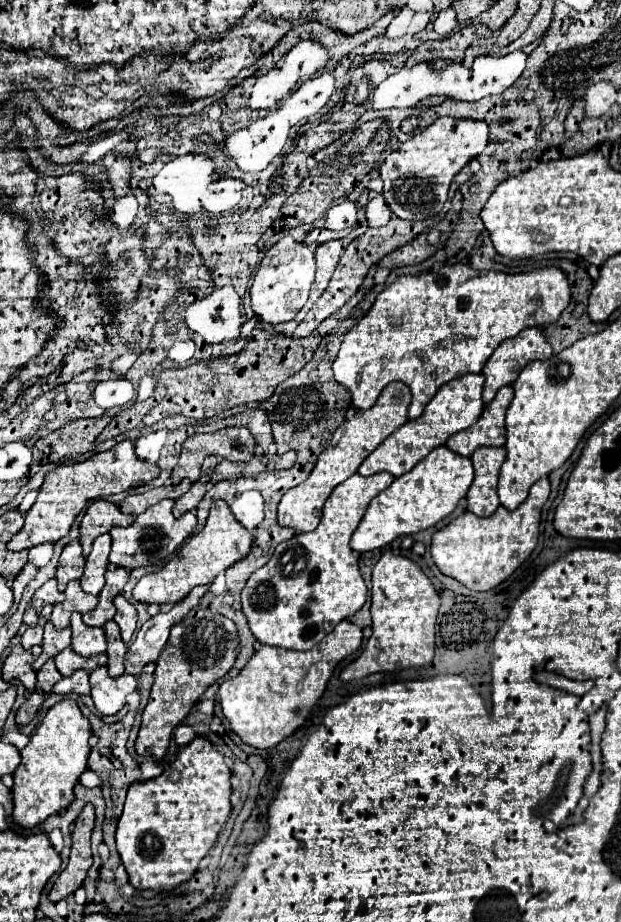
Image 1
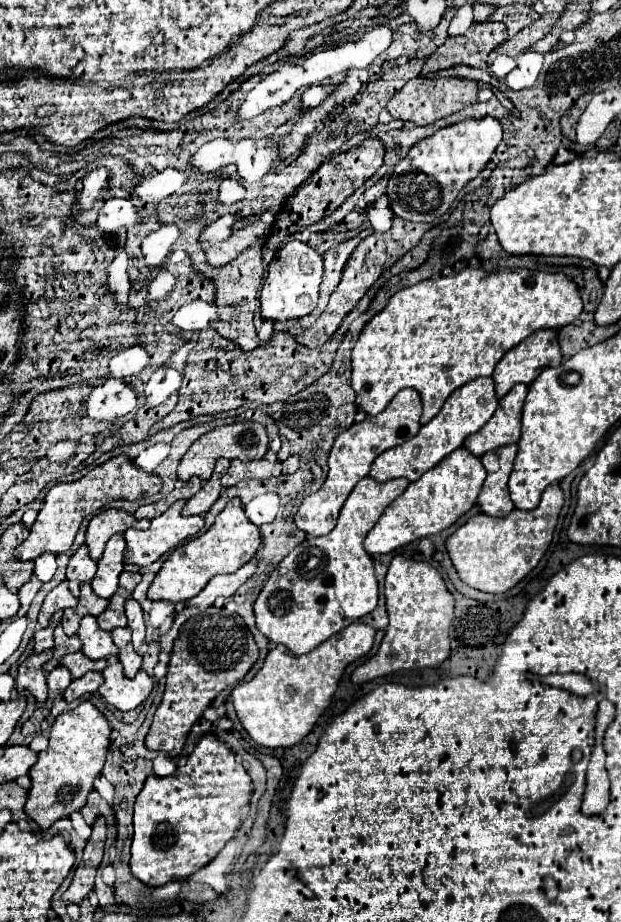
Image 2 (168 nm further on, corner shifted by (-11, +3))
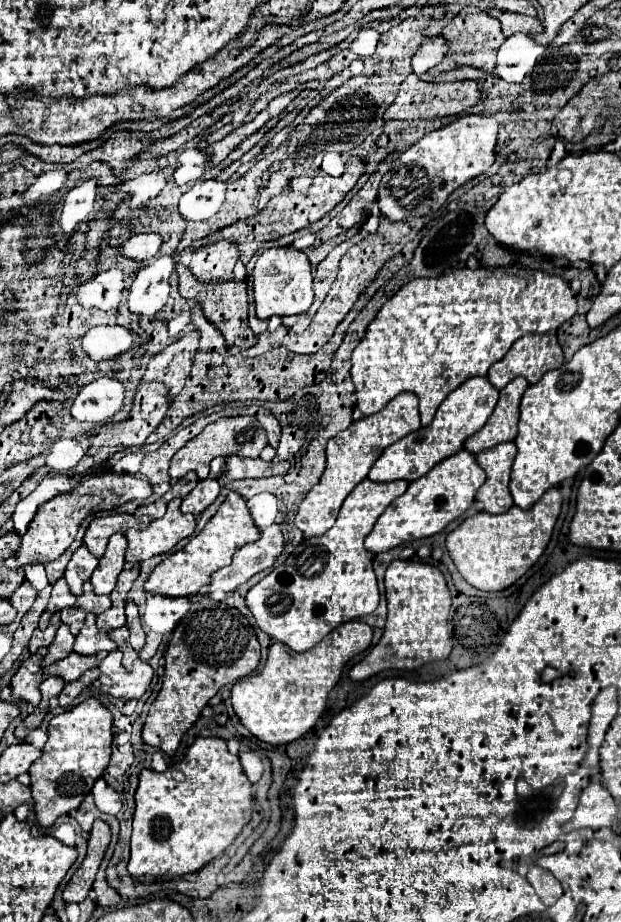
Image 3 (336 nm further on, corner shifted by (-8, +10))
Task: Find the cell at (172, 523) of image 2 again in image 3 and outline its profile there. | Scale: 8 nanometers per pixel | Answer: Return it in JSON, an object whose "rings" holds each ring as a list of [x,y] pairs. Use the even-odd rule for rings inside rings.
{"rings":[[[172,499],[164,517],[154,519],[142,531],[130,529],[124,533],[128,539],[126,561],[140,563],[154,555],[168,553],[180,539],[190,537],[194,533],[196,517],[192,513],[182,513],[180,503],[180,499]]]}

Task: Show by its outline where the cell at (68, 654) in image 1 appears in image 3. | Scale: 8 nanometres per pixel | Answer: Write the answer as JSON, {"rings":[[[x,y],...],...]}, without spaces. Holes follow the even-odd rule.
{"rings":[[[70,653],[66,659],[60,659],[58,663],[46,667],[48,675],[60,675],[66,683],[78,679],[86,669],[98,667],[100,661],[106,657],[108,653],[96,653],[96,655],[78,655],[78,653]]]}

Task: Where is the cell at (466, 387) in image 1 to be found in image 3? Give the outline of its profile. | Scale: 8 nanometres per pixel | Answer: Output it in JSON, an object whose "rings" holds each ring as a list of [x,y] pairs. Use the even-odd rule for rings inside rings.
{"rings":[[[486,377],[468,379],[462,387],[454,389],[440,403],[440,407],[428,427],[418,429],[418,431],[402,437],[400,441],[392,443],[390,447],[386,447],[384,453],[380,455],[380,459],[372,465],[368,479],[386,483],[386,481],[396,481],[396,479],[414,481],[414,479],[426,475],[438,461],[460,451],[466,437],[474,435],[476,431],[480,431],[484,427],[484,423],[488,421],[488,417],[494,411],[496,401],[498,401],[498,389],[492,387],[492,383]]]}

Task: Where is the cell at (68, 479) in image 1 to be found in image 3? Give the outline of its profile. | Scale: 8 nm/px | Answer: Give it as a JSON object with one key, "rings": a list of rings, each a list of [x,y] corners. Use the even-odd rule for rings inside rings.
{"rings":[[[100,471],[100,473],[90,473],[86,475],[72,491],[60,493],[52,497],[50,501],[42,503],[28,525],[26,535],[22,537],[20,549],[4,561],[6,567],[18,569],[28,563],[48,563],[58,559],[74,541],[76,531],[88,515],[94,515],[98,511],[110,511],[126,501],[132,499],[148,499],[152,495],[152,487],[148,479],[142,479],[140,475],[130,475],[130,473],[116,473],[116,471]]]}

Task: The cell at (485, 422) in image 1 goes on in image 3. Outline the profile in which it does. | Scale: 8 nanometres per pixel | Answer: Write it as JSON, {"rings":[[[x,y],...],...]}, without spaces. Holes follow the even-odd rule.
{"rings":[[[516,377],[504,389],[500,389],[500,399],[496,403],[494,413],[476,435],[466,439],[464,443],[466,451],[476,455],[498,443],[514,441],[516,425],[518,425],[518,405],[526,387],[528,387],[528,381],[524,377]]]}

